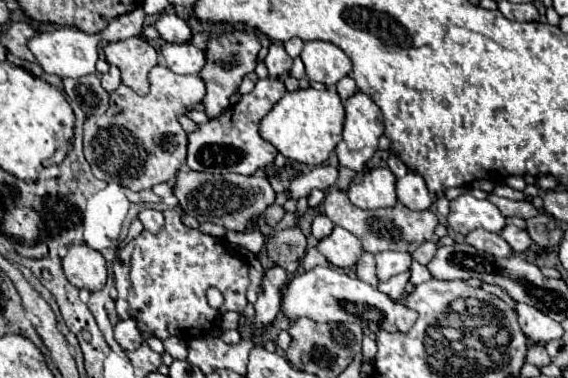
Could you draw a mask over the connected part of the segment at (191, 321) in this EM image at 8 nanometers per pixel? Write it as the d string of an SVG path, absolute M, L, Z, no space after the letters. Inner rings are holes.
M165 210L165 226L159 234L143 230L129 244L121 246L113 262L113 274L119 292L115 302L119 318L135 318L143 332L151 332L161 340L169 336L177 336L179 340L205 336L215 316L229 310L243 312L247 306L249 264L231 254L223 238L185 226L177 210ZM213 286L225 298L219 310L213 310L207 302L207 290Z

